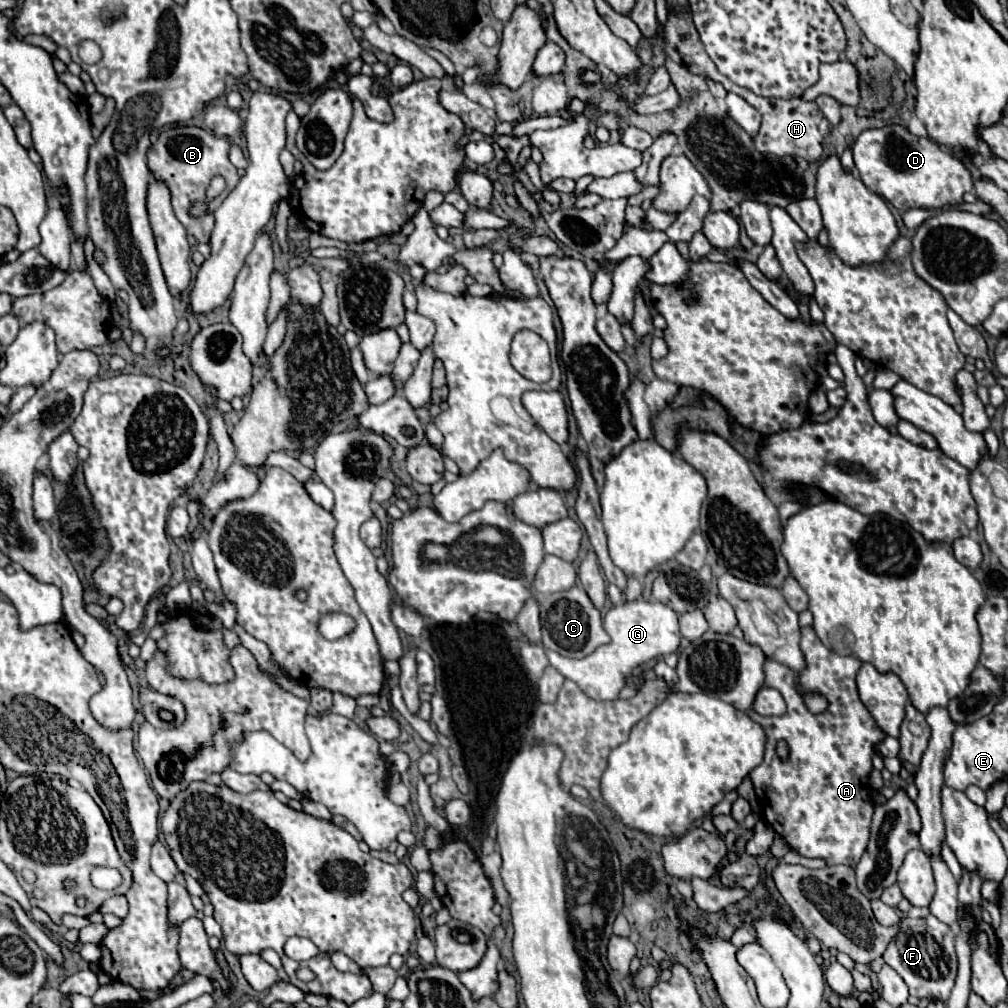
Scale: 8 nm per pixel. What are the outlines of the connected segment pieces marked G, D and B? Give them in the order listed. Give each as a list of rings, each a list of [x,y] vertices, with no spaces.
[[[625,602],[621,606],[611,608],[603,618],[603,628],[611,636],[611,642],[599,646],[593,654],[581,660],[569,660],[557,652],[547,650],[551,666],[563,674],[563,678],[575,682],[589,698],[593,700],[617,700],[619,692],[625,688],[633,670],[657,656],[665,656],[677,652],[681,634],[677,612],[661,602]]]
[[[897,124],[861,132],[853,144],[853,158],[861,182],[901,212],[959,204],[963,202],[963,194],[973,188],[973,176],[963,162],[953,158],[933,140],[917,138]]]
[[[177,126],[177,128],[169,128],[163,130],[159,134],[159,140],[149,148],[147,152],[147,166],[153,174],[153,178],[157,178],[159,182],[165,182],[169,192],[171,192],[171,204],[175,210],[177,220],[185,226],[187,234],[195,236],[199,242],[209,242],[211,238],[211,230],[215,224],[215,216],[213,212],[207,212],[201,218],[193,218],[189,216],[189,206],[193,200],[207,200],[207,186],[215,176],[223,176],[225,178],[225,190],[209,200],[209,210],[215,210],[221,206],[221,202],[229,196],[229,192],[237,186],[239,176],[237,176],[237,168],[229,162],[229,140],[227,138],[219,138],[203,128],[189,128],[189,126]]]

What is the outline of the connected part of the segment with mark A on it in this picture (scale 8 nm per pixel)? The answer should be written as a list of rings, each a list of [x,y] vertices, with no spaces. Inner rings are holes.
[[[811,626],[801,628],[801,650],[807,658],[807,668],[799,676],[781,662],[765,660],[765,686],[781,692],[787,702],[787,712],[783,716],[751,714],[763,726],[767,744],[763,762],[749,776],[765,822],[783,836],[791,850],[805,858],[821,858],[827,866],[843,864],[855,868],[871,832],[871,758],[885,734],[875,726],[857,696],[855,674],[861,662],[853,656],[837,656],[825,648]],[[795,682],[803,690],[821,692],[829,700],[827,712],[811,714]],[[781,738],[789,744],[787,760],[775,754],[775,744]]]

